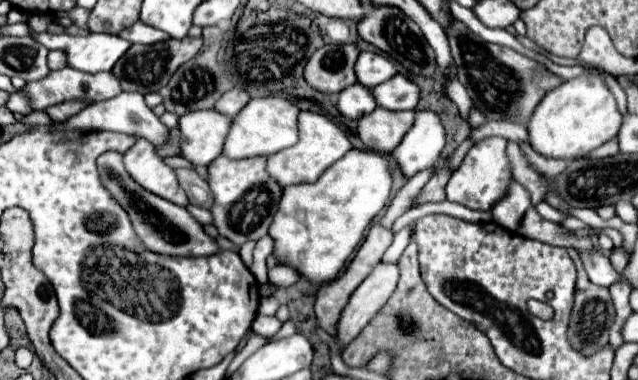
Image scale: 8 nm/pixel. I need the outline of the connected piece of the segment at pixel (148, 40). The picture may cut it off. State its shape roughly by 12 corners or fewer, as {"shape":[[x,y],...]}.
{"shape":[[142,22],[118,35],[133,44],[158,44],[170,38]]}

